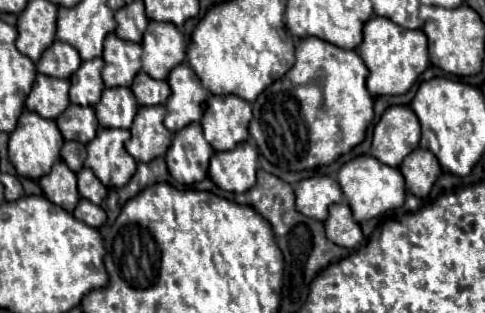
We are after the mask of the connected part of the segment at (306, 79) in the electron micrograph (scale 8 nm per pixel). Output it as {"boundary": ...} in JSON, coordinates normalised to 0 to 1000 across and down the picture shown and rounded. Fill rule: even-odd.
{"boundary":[[[652,115],[619,128],[610,153],[610,204],[602,224],[553,275],[520,326],[524,377],[515,396],[515,435],[524,441],[540,498],[577,543],[619,550],[685,524],[697,498],[718,492],[755,441],[755,409],[771,383],[771,319],[755,288],[755,243],[759,217],[730,160],[697,153]]]}

